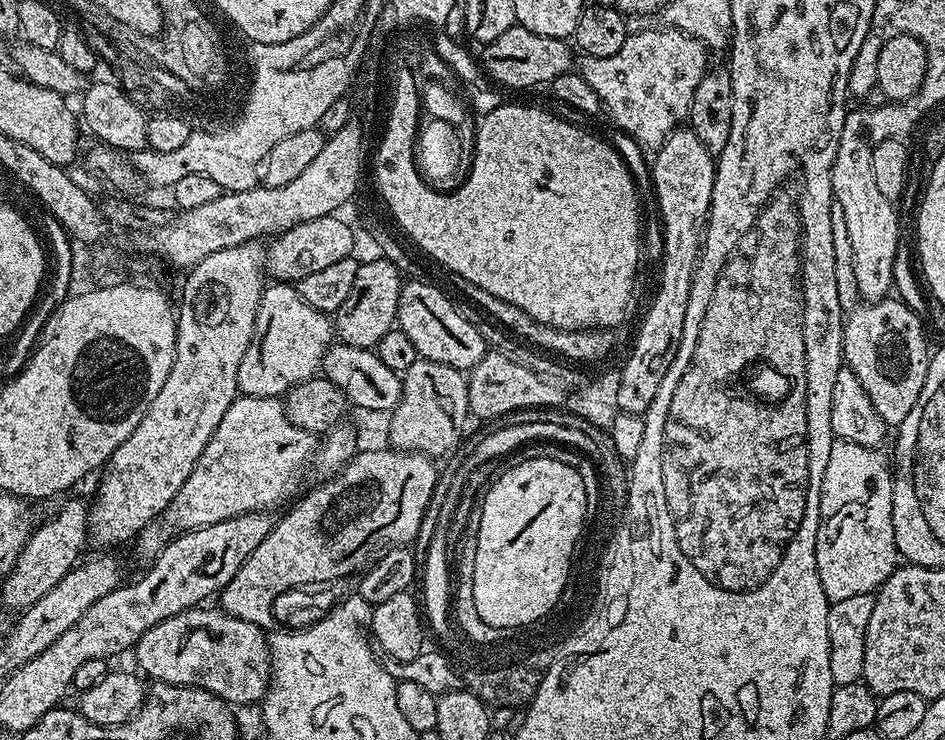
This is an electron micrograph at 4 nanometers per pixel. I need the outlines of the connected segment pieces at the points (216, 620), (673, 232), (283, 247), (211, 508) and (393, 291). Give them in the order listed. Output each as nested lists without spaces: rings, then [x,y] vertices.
[[[216,606],[191,608],[158,622],[158,626],[150,626],[150,630],[146,630],[142,638],[138,638],[134,655],[137,664],[135,667],[149,681],[157,684],[176,684],[180,688],[201,688],[222,698],[229,706],[259,705],[268,693],[268,681],[272,678],[272,654],[265,629],[254,626],[254,622],[242,622],[242,618],[234,618],[221,612]]]
[[[681,126],[671,132],[661,148],[655,149],[656,161],[652,164],[652,188],[656,191],[656,204],[660,207],[660,224],[664,227],[664,253],[660,256],[660,281],[656,293],[644,312],[644,321],[636,332],[632,353],[619,372],[624,375],[619,401],[615,405],[621,413],[643,417],[650,402],[666,378],[666,370],[676,357],[686,322],[686,302],[690,302],[692,276],[696,261],[700,258],[700,246],[708,211],[712,205],[712,191],[716,177],[716,161],[713,153],[698,142],[691,127]]]
[[[336,214],[322,218],[310,218],[310,222],[302,222],[298,226],[287,228],[284,232],[281,232],[266,248],[264,267],[267,275],[269,277],[272,275],[271,279],[276,282],[298,282],[326,266],[331,266],[333,262],[342,262],[342,258],[353,255],[357,251],[355,249],[356,236],[352,233],[351,226],[346,221],[339,220],[340,218]]]
[[[237,395],[235,402],[222,414],[222,422],[218,422],[218,430],[206,442],[206,450],[198,458],[194,470],[190,470],[190,478],[182,482],[182,490],[174,494],[170,506],[165,509],[158,522],[153,523],[139,537],[138,545],[148,558],[155,557],[169,539],[182,532],[191,532],[194,528],[210,526],[223,520],[240,516],[244,512],[263,512],[272,510],[279,500],[284,500],[300,484],[304,476],[304,467],[309,467],[314,456],[313,433],[302,430],[290,422],[284,413],[284,405],[277,397]]]
[[[383,258],[364,260],[358,270],[358,278],[354,278],[354,290],[350,290],[350,298],[342,302],[342,306],[334,314],[334,332],[339,343],[375,349],[378,338],[386,334],[386,330],[397,327],[398,298],[402,287],[401,272]]]

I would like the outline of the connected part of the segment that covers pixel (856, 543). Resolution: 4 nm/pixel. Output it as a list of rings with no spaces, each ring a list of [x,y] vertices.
[[[833,439],[830,446],[830,462],[826,462],[826,474],[822,478],[822,490],[820,491],[820,525],[816,535],[816,569],[818,578],[822,582],[822,590],[826,594],[829,605],[842,602],[846,598],[858,598],[858,594],[872,594],[877,588],[883,586],[886,578],[898,566],[898,553],[894,542],[894,526],[892,522],[892,478],[893,469],[890,467],[890,460],[883,456],[880,448],[867,448],[858,446],[858,442],[846,442],[845,440]]]

